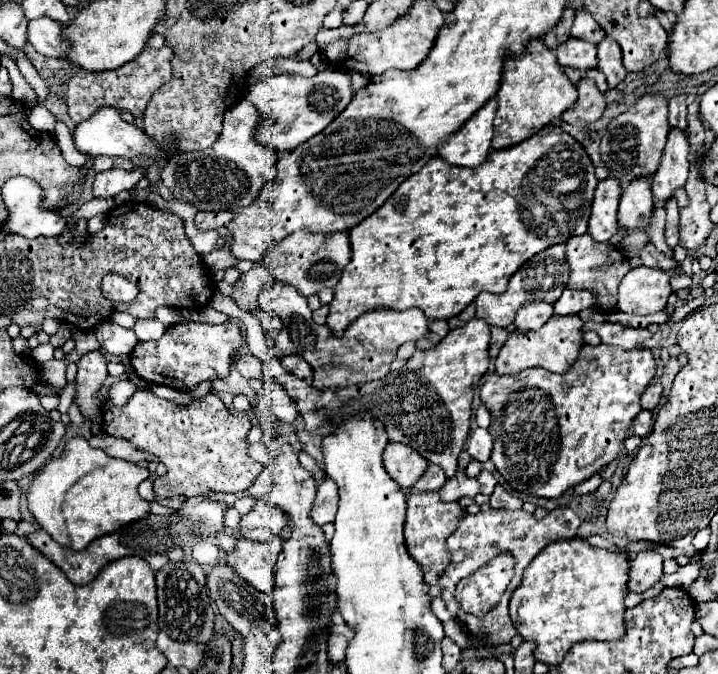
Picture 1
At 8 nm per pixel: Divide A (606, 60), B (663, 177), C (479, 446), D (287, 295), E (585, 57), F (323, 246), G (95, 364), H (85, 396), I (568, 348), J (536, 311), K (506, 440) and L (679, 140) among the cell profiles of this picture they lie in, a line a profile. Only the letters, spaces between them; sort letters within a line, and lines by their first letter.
A
B L
C
D
E
F
G H
I
J
K

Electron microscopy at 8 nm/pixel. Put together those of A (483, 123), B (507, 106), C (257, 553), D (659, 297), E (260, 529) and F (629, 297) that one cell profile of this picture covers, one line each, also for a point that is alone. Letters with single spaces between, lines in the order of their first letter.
A
B
C
D F
E

